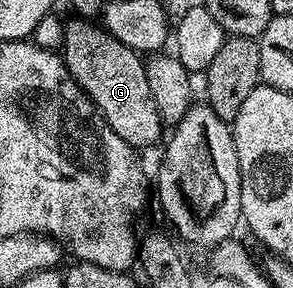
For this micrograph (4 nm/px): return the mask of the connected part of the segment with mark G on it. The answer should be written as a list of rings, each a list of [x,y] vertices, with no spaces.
[[[80,17],[70,20],[65,23],[63,58],[73,80],[85,88],[93,104],[103,113],[107,125],[111,125],[123,141],[135,149],[151,146],[160,137],[163,124],[147,85],[142,56],[123,45],[123,41],[115,41],[104,26]]]

